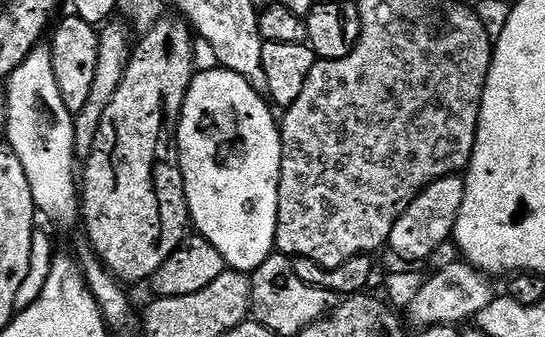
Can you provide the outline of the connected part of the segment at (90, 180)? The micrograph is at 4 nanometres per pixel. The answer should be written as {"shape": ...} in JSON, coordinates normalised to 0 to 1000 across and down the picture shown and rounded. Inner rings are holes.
{"shape":[[[297,47],[286,74],[264,89],[266,110],[250,125],[240,163],[240,187],[233,199],[233,223],[226,223],[226,246],[218,246],[218,270],[211,270],[211,294],[204,294],[196,329],[189,329],[189,353],[182,365],[182,401],[174,401],[174,436],[167,460],[152,481],[152,668],[156,656],[156,691],[163,700],[163,721],[171,733],[169,748],[180,763],[187,786],[224,840],[237,834],[272,837],[299,792],[299,769],[321,745],[343,700],[349,677],[347,605],[339,588],[339,534],[332,516],[332,460],[325,451],[325,368],[332,359],[332,312],[339,303],[339,285],[347,267],[347,249],[356,234],[358,202],[354,205],[354,122],[358,98],[338,59],[323,47]]]}

